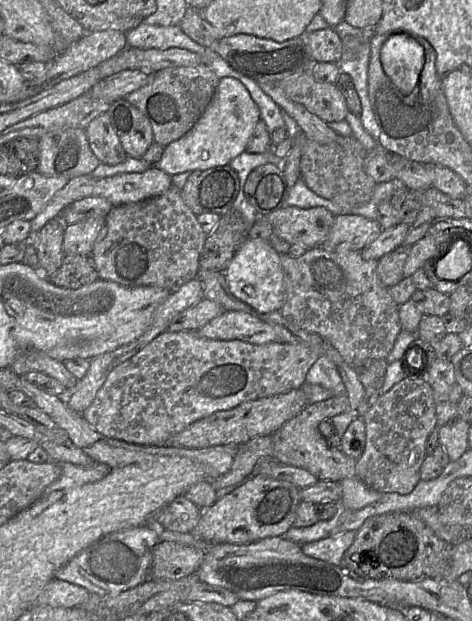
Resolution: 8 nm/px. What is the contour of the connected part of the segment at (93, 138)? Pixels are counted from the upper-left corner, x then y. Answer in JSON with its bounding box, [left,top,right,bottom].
[85,113,127,165]

